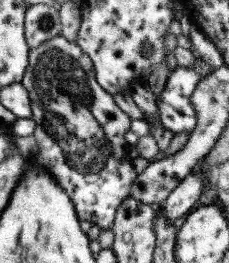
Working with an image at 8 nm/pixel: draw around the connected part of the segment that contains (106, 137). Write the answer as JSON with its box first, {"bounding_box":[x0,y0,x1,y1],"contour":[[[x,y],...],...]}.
{"bounding_box":[21,34,137,231],"contour":[[[61,34],[43,42],[29,52],[26,74],[21,83],[29,92],[32,105],[32,120],[35,122],[35,136],[39,148],[40,164],[58,181],[74,203],[78,220],[88,220],[100,231],[110,231],[113,227],[116,210],[130,195],[133,182],[137,177],[131,158],[131,145],[124,134],[130,130],[131,118],[115,103],[95,77],[96,70],[92,59],[74,40],[68,40]]]}

